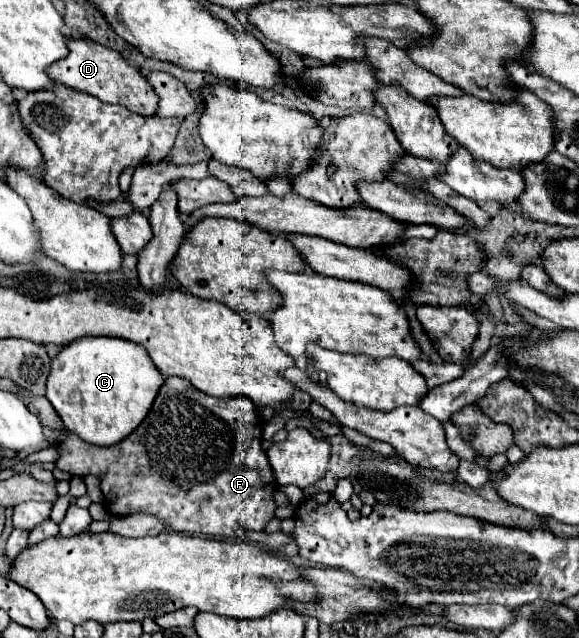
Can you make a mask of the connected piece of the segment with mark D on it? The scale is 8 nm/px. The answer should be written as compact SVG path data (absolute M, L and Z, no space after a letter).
M66 37L66 41L68 41L70 53L46 69L46 73L54 81L60 81L62 85L68 85L76 91L90 93L104 103L122 105L138 115L154 115L156 113L158 97L156 97L154 89L150 87L150 83L142 77L142 73L138 69L134 69L126 63L126 59L118 51L102 47L100 43L94 43L90 39Z

